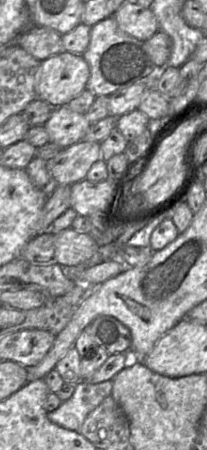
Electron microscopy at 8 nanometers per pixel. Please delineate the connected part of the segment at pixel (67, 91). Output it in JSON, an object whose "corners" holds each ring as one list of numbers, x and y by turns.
{"corners":[[62,51,40,62,36,96,53,108,66,105,86,88,89,77,89,65,82,55]]}

